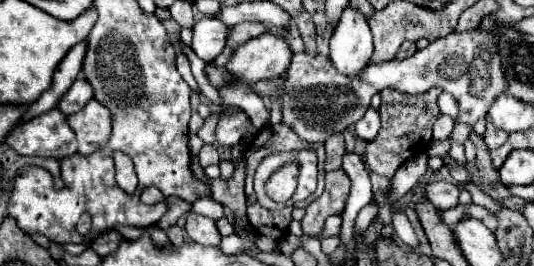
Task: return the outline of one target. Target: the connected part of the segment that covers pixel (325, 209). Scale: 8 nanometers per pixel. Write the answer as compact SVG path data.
M337 169L325 175L323 195L311 201L305 209L305 215L301 221L304 235L319 235L327 217L333 213L343 213L345 201L349 195L349 187L351 187L351 181L343 169Z

